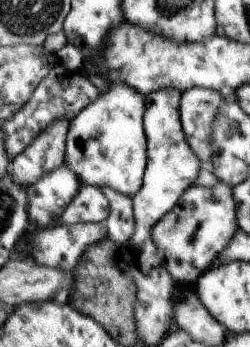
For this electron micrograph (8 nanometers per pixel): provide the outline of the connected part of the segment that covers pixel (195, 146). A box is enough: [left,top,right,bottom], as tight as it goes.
[180,87,223,166]

